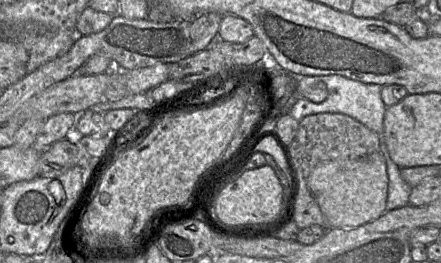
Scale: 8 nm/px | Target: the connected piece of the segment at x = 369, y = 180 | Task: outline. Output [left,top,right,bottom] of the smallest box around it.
[308,152,388,228]

